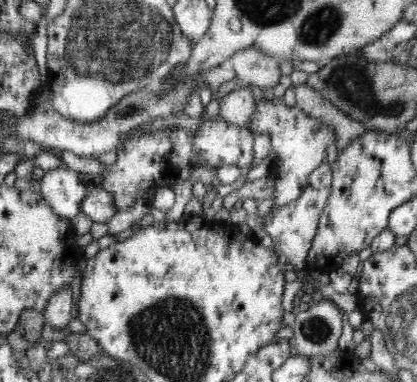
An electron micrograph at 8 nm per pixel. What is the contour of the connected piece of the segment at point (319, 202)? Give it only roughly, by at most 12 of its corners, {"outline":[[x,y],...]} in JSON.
{"outline":[[320,164],[308,187],[265,216],[266,233],[296,270],[316,235],[331,191]]}

